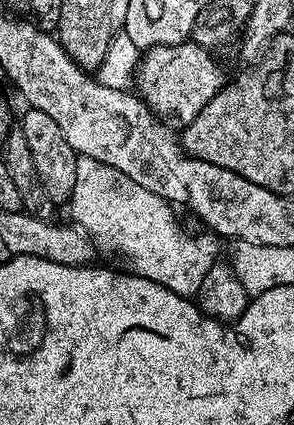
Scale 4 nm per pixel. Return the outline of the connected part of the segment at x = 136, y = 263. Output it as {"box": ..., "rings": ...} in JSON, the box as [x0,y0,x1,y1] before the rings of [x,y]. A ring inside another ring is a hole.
{"box":[68,157,216,298],"rings":[[[79,157],[76,163],[76,187],[68,208],[73,224],[81,229],[99,250],[107,249],[127,261],[129,272],[152,279],[176,295],[193,298],[204,283],[204,275],[216,264],[215,238],[193,237],[178,226],[171,202],[140,187],[128,175],[96,159]],[[214,240],[214,241],[213,241]],[[102,248],[102,249],[101,249]]]}

